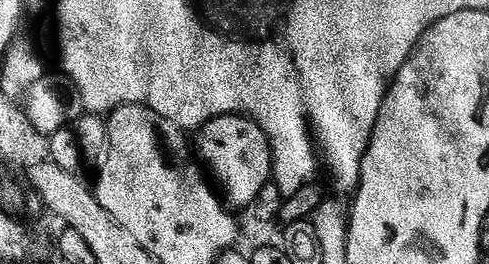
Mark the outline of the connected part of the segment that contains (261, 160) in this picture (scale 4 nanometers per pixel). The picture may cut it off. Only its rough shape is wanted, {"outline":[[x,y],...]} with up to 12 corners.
{"outline":[[226,113],[198,130],[222,200],[254,206],[272,176],[259,122]]}

